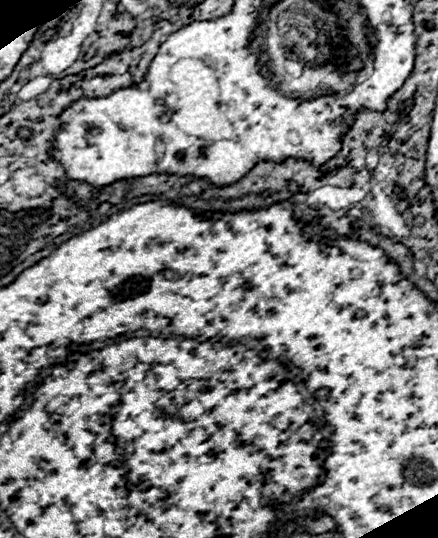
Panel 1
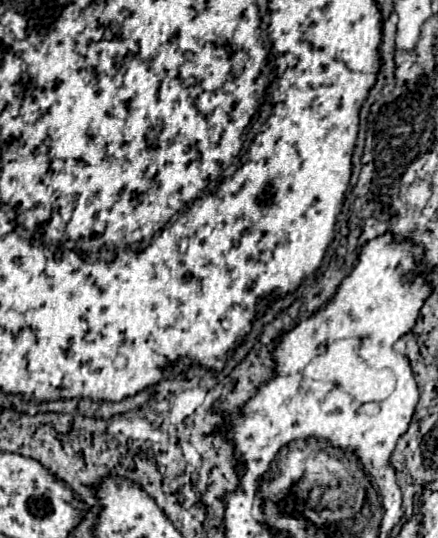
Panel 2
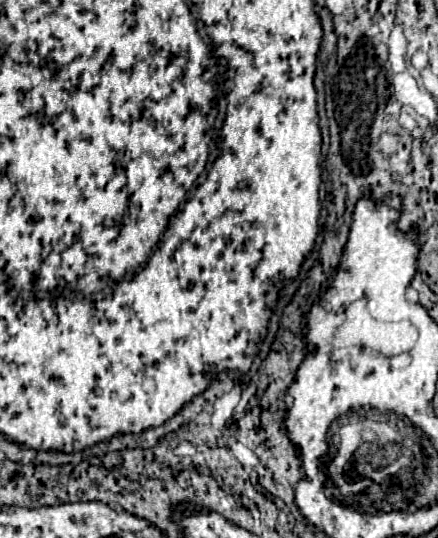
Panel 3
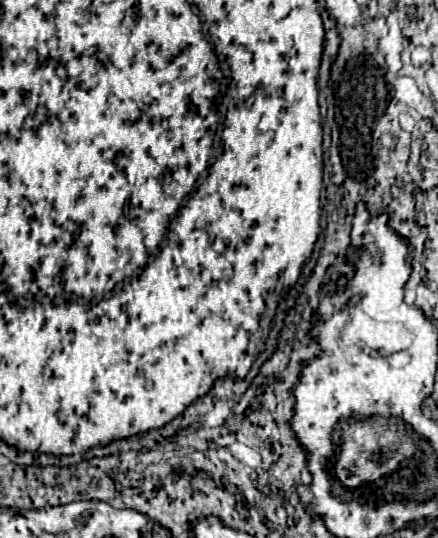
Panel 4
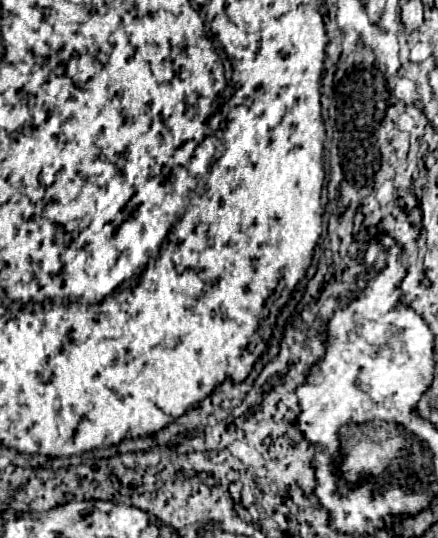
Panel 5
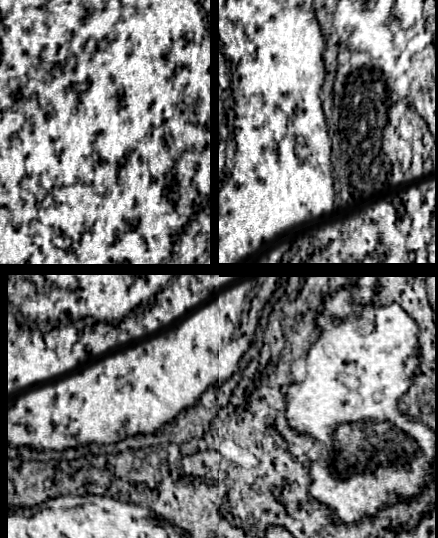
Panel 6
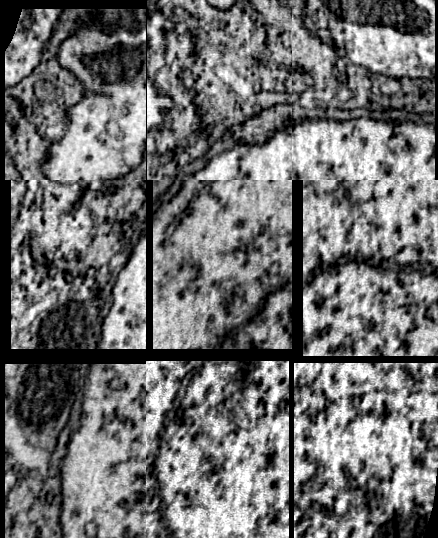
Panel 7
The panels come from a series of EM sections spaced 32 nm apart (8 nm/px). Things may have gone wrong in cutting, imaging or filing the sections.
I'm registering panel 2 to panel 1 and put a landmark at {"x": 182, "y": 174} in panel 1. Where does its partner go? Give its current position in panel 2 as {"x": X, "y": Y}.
{"x": 312, "y": 309}

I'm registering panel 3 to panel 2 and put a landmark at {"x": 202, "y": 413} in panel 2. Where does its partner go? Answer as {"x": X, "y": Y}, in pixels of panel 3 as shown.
{"x": 243, "y": 412}

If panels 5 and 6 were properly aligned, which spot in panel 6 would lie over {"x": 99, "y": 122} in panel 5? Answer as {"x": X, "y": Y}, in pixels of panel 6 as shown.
{"x": 99, "y": 125}

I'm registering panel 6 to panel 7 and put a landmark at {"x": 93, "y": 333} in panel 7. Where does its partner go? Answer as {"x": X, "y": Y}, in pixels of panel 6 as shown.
{"x": 342, "y": 181}

